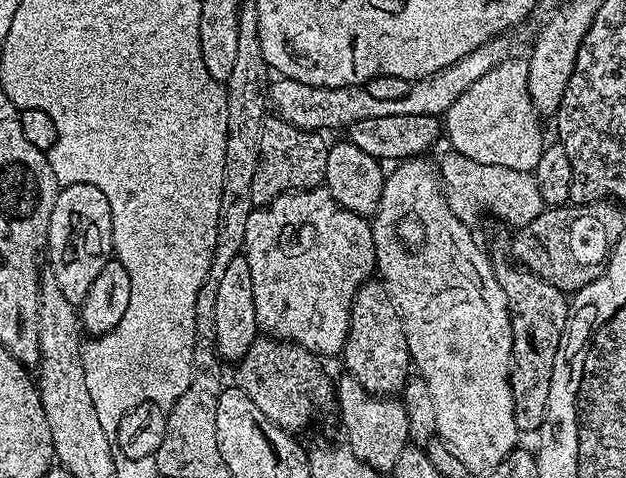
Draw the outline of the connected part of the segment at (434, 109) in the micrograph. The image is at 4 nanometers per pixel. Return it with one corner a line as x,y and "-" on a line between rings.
495,39
481,45
456,63
441,69
430,77
422,77
413,82
404,95
404,99
372,99
364,87
349,85
348,87
312,87
308,83
300,83
296,79
278,77
268,85
268,105
281,121
292,123
292,127
300,127
309,133
322,133
326,129
349,130
352,123
360,119
372,119
380,115
432,115
441,118
476,83
483,75
488,75
492,67
506,61
512,55
512,49
506,39

